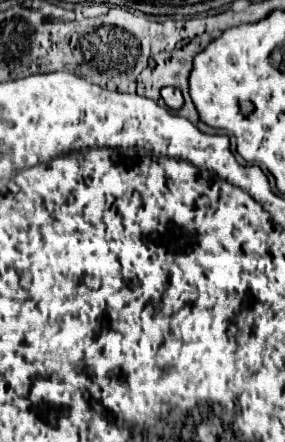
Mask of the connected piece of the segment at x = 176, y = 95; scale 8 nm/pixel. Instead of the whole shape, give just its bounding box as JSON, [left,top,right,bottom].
[162,88,184,110]

